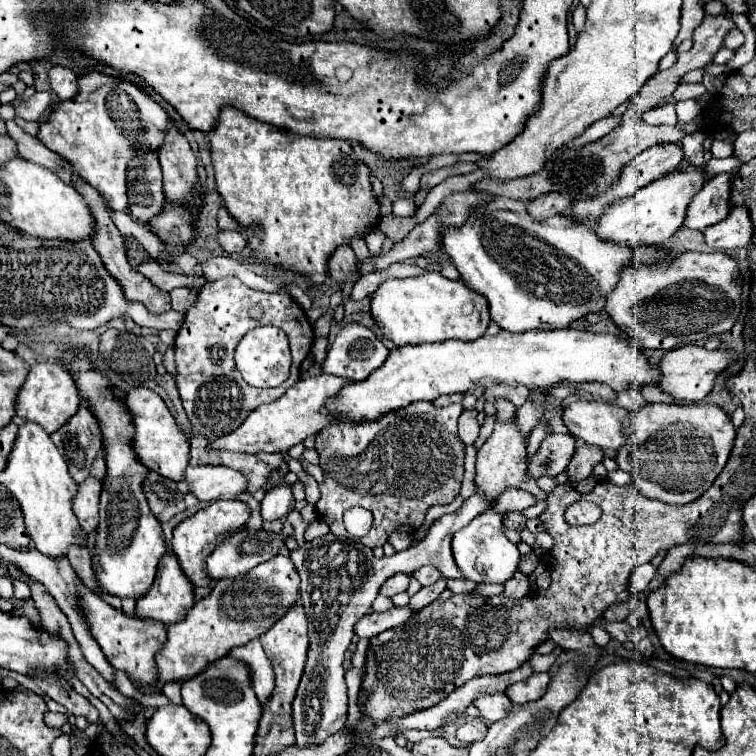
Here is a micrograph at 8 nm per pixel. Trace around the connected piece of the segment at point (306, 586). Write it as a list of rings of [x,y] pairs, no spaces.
[[[475,492],[469,500],[463,502],[459,512],[439,518],[419,544],[393,556],[375,558],[371,548],[351,538],[337,538],[331,532],[291,552],[291,560],[301,576],[301,604],[309,622],[309,656],[305,664],[305,674],[293,700],[293,724],[297,738],[295,746],[317,746],[325,742],[327,736],[339,732],[345,726],[347,684],[343,678],[343,656],[353,642],[353,626],[367,612],[371,612],[373,600],[377,598],[381,584],[393,574],[411,576],[425,564],[439,568],[445,578],[463,578],[451,554],[451,536],[463,526],[467,526],[475,516],[483,514],[487,508],[489,504],[485,502],[485,496]]]

